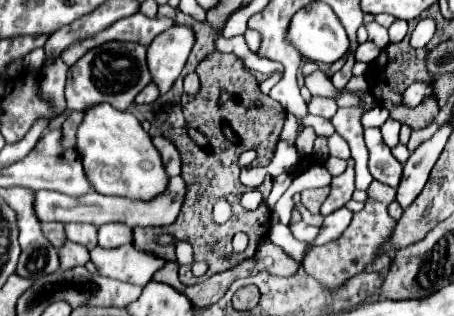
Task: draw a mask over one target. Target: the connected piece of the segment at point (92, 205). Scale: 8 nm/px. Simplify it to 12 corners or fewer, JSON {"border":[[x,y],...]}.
{"border":[[170,177],[150,201],[118,195],[72,199],[34,193],[40,223],[124,221],[156,227],[176,221],[184,181]]}

